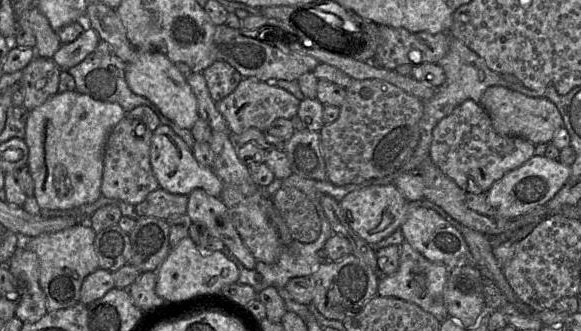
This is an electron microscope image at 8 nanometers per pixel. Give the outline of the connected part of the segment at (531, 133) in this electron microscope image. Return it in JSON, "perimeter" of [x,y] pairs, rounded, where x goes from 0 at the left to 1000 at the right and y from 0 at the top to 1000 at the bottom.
{"perimeter":[[[847,260],[835,272],[826,314],[842,347],[855,402],[866,411],[897,414],[919,438],[947,432],[960,393],[971,381],[959,323],[936,293],[910,293],[892,275]]]}

